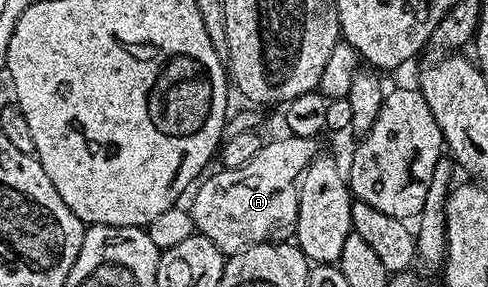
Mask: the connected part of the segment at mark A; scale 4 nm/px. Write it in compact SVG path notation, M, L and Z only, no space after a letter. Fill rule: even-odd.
M282 135L279 141L267 140L244 167L219 168L218 173L207 176L193 190L194 203L188 209L195 230L228 257L250 245L289 240L297 230L299 213L297 200L292 199L292 186L314 160L314 144L309 137Z

